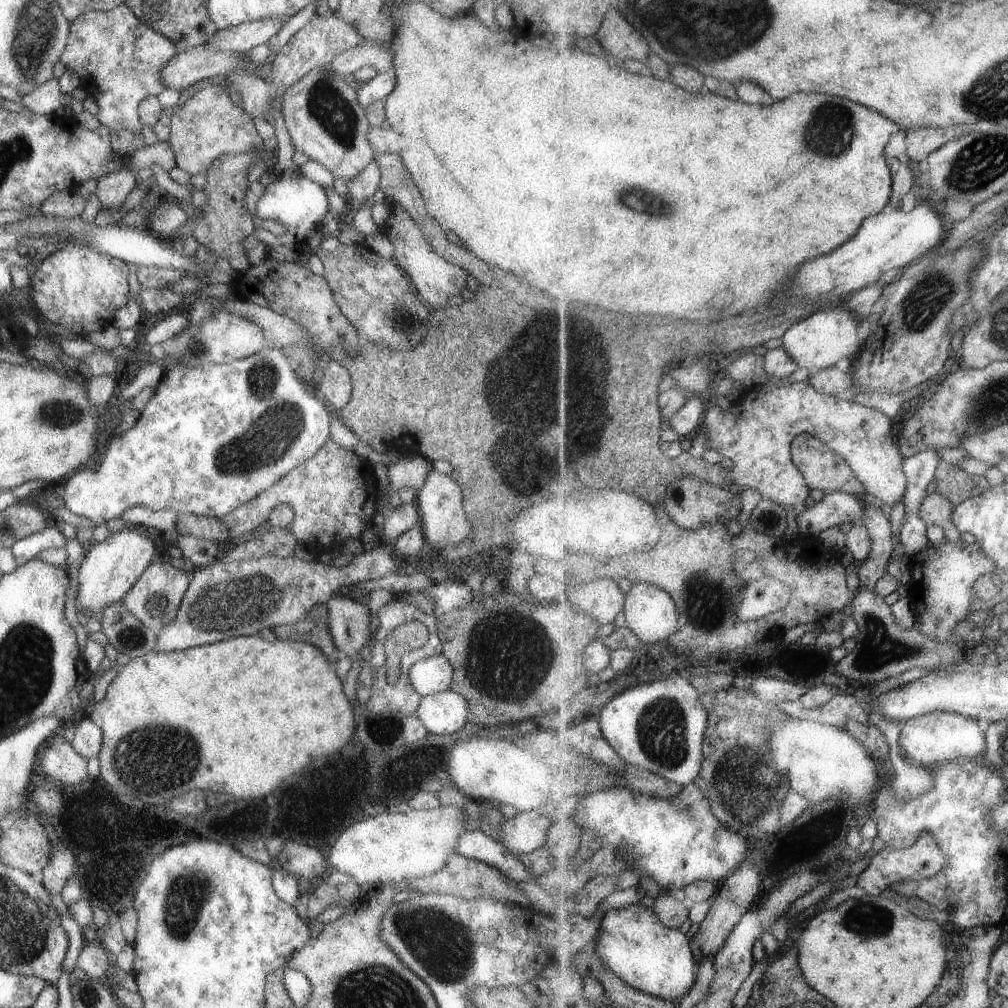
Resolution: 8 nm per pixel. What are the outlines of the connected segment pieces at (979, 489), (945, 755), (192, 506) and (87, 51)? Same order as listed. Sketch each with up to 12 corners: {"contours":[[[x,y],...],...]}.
{"contours":[[[942,461],[935,491],[959,506],[991,488],[956,464]],[[961,713],[908,719],[899,743],[924,766],[983,760],[985,727]],[[279,349],[170,364],[64,506],[222,517],[329,439]],[[121,4],[68,23],[58,61],[109,132],[139,133],[171,40]]]}

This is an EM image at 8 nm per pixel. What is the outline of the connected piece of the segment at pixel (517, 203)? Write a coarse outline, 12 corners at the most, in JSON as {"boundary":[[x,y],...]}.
{"boundary":[[392,7],[429,218],[719,322],[888,207],[863,104]]}

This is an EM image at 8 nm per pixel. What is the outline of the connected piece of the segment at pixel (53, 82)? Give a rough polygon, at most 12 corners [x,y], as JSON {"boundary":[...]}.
{"boundary":[[53,77],[19,102],[32,113],[56,116],[63,110],[58,80]]}

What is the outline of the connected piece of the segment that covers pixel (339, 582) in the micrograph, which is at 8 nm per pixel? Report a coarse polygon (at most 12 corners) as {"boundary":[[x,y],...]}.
{"boundary":[[377,541],[195,569],[155,651],[292,625],[345,585],[395,571]]}

